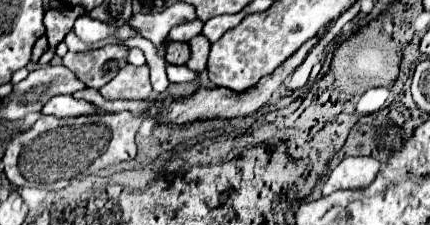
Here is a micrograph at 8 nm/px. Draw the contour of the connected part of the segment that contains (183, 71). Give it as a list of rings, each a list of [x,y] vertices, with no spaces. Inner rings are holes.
[[[166,64],[166,76],[172,84],[186,84],[196,80],[196,72],[192,72],[188,66],[174,66],[174,64]]]

